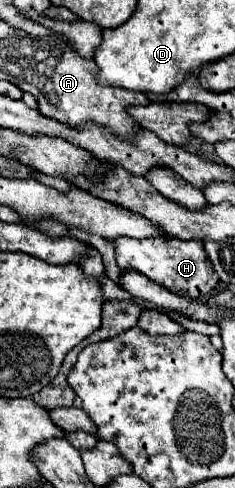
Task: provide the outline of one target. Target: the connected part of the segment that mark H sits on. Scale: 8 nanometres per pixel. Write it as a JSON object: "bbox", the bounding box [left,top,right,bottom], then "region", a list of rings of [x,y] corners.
{"bbox":[115,239,219,297],"region":[[[115,239],[115,253],[117,253],[117,265],[121,267],[133,267],[147,275],[151,281],[165,285],[169,291],[177,295],[189,295],[189,297],[203,297],[207,295],[217,283],[219,277],[213,271],[213,265],[209,263],[209,257],[205,255],[203,243],[193,241],[181,241],[181,239]]]}

